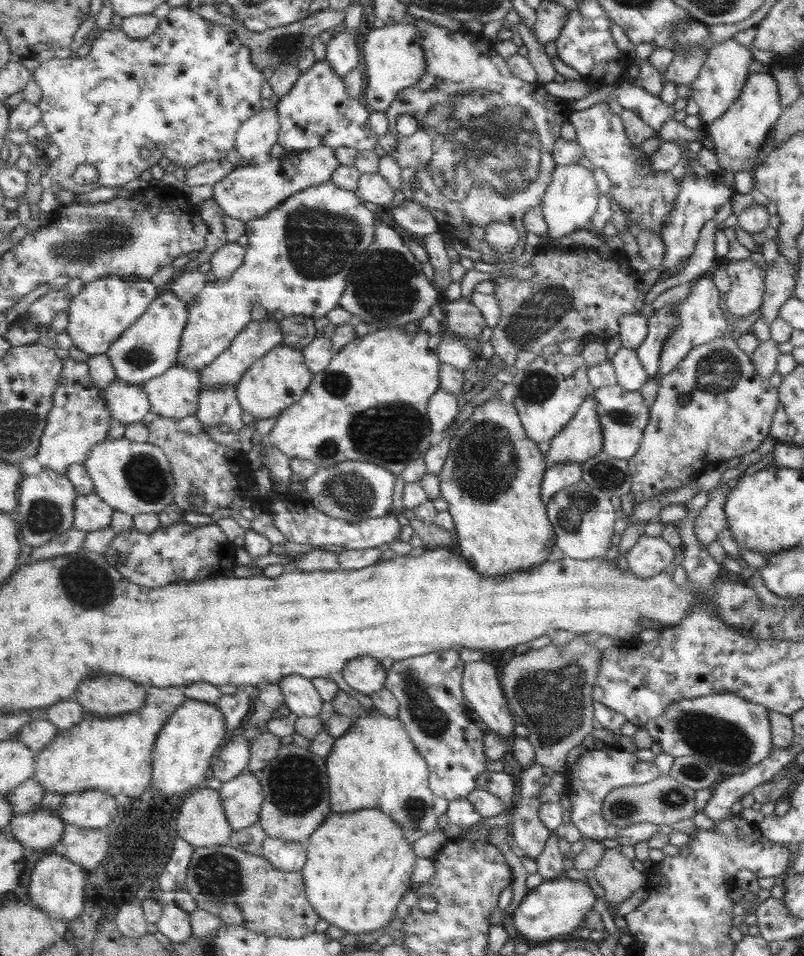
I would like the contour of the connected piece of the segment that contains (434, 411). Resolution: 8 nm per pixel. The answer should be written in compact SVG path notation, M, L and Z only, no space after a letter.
M440 389L433 394L429 401L428 415L432 422L432 431L437 439L451 428L460 408L457 397L453 393Z

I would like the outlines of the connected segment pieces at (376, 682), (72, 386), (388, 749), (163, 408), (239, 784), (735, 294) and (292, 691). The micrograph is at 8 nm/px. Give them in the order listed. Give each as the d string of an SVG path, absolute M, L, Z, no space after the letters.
M363 656L351 660L344 670L344 679L363 699L386 687L388 671L383 668L379 658Z
M73 358L63 361L61 380L54 394L54 407L49 413L36 460L44 469L52 468L66 475L73 463L84 464L92 448L108 439L113 418L104 393L92 383L88 363Z
M377 709L355 718L349 732L337 739L333 751L326 759L326 765L328 766L330 802L333 802L331 804L332 813L353 812L370 808L381 809L402 826L404 835L411 843L436 830L445 832L444 818L433 812L433 802L437 796L430 788L428 762L413 744L409 733L405 730L403 721L393 720L385 714L381 714Z
M171 366L165 374L143 384L152 412L165 418L197 416L203 388L201 373L185 366Z
M247 770L237 776L237 779L223 783L219 792L234 831L259 824L264 792L255 774Z
M748 258L730 260L725 273L729 278L725 308L731 318L747 318L759 310L763 303L765 272Z
M289 675L280 679L278 685L284 694L284 701L297 717L319 717L323 710L323 699L312 679L301 675Z

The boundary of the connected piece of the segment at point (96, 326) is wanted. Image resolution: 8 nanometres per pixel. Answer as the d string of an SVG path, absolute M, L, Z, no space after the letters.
M109 276L86 283L71 302L68 311L70 325L66 332L79 350L88 355L105 354L148 311L160 294L161 287L155 286L149 279L132 276Z

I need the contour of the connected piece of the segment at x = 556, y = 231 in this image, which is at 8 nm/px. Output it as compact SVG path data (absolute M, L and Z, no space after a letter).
M578 163L569 166L557 165L541 204L548 222L548 236L551 239L560 239L576 230L588 230L589 222L599 208L599 194L602 192L597 188L593 171Z

